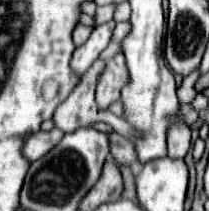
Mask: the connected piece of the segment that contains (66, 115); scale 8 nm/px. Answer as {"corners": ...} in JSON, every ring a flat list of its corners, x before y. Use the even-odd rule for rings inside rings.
{"corners":[[96,60,80,76,82,80,76,84,72,94,56,108,52,120,58,128,62,128,62,132,74,132,76,128,88,128,94,122,106,122,106,124,114,126,114,130,118,134,132,140,134,128,128,126,128,122,114,116,112,112,102,112,96,106,94,92,96,92,96,84,98,84,98,78,102,76,104,68,106,68,106,60]]}

